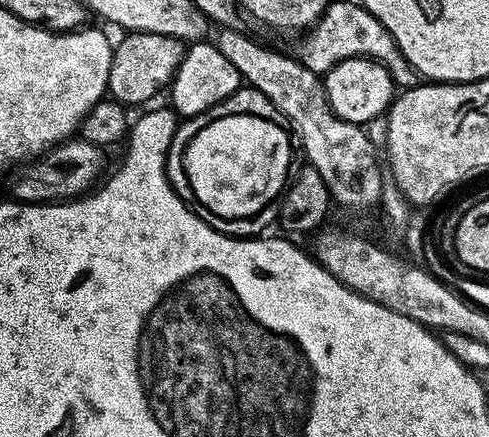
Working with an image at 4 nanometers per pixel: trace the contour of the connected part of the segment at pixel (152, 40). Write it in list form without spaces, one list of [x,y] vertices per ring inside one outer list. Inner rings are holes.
[[[140,31],[124,34],[122,37],[124,39],[117,43],[111,56],[107,90],[114,102],[134,109],[142,103],[153,102],[162,91],[164,94],[170,88],[185,54],[185,43],[182,39]]]

